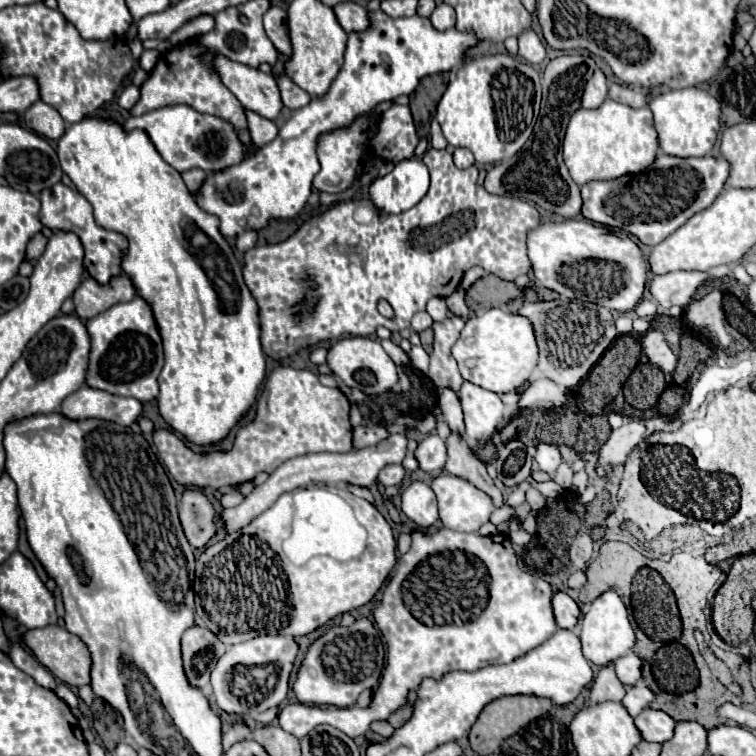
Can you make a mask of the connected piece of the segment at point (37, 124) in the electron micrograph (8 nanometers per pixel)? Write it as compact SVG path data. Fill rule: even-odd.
M36 101L34 105L30 105L22 117L28 129L46 139L58 139L66 129L66 123L60 113L44 101Z

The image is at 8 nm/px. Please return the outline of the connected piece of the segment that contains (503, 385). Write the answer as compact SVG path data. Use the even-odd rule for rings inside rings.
M488 309L480 315L472 315L460 333L460 339L452 347L452 355L458 361L460 373L466 381L472 381L488 391L506 393L518 389L530 379L532 369L538 363L538 345L534 327L528 317L510 313L504 309Z

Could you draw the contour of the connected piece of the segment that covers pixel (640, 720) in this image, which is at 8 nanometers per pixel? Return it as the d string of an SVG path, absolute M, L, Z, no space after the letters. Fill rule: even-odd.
M644 709L634 719L634 723L640 729L644 741L666 743L666 741L670 741L670 737L674 737L674 725L676 725L676 721L668 713L654 711L654 709Z

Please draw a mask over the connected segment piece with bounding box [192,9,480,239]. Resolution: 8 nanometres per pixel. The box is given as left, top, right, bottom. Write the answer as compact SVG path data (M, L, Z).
M382 9L368 13L370 29L348 35L344 65L330 91L324 97L314 97L306 107L292 111L282 123L278 137L258 153L226 171L210 173L202 187L192 193L200 209L220 219L218 231L222 237L232 239L246 231L260 231L272 219L296 217L306 205L312 193L312 179L320 169L316 147L322 133L350 127L378 103L414 93L426 75L456 69L466 61L470 49L480 43L474 31L458 31L456 27L438 31L430 25L428 17L392 19Z

